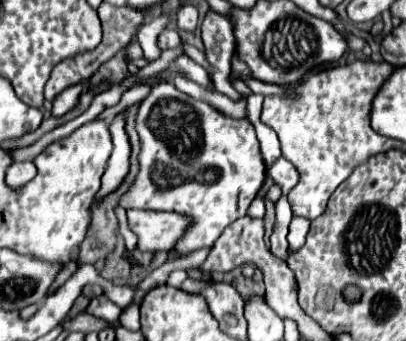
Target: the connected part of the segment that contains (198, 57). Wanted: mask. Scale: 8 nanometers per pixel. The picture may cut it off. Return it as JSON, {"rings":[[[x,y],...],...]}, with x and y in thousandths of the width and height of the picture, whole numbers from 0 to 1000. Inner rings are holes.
{"rings":[[[451,126],[448,138],[453,144],[453,155],[466,164],[475,179],[480,179],[485,188],[495,191],[502,196],[510,211],[517,217],[520,214],[520,194],[515,185],[507,179],[502,152],[485,144],[478,135],[470,135],[463,126]]]}

